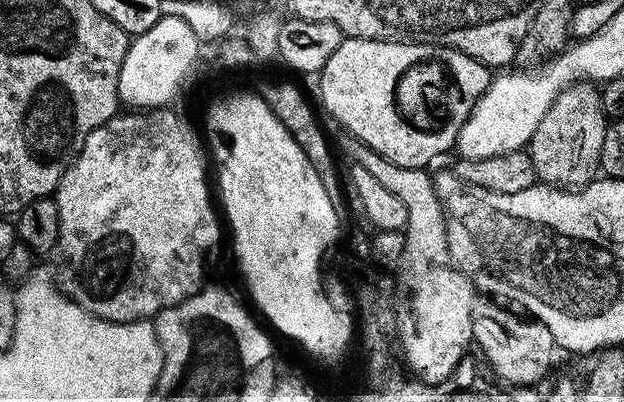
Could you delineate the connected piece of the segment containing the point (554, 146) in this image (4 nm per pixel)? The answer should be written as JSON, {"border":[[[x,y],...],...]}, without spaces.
{"border":[[[579,81],[563,89],[548,113],[544,113],[544,121],[536,125],[536,133],[532,133],[528,144],[528,154],[532,157],[538,179],[551,187],[563,189],[587,187],[594,182],[602,165],[600,149],[604,149],[607,126],[602,97],[593,82]]]}

